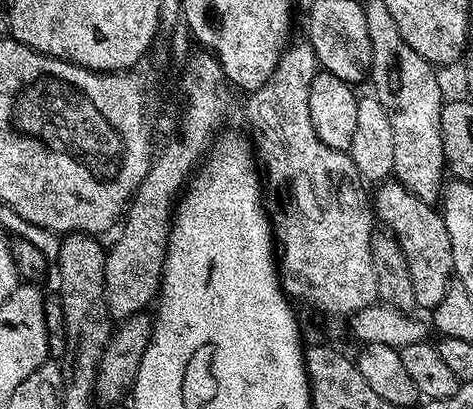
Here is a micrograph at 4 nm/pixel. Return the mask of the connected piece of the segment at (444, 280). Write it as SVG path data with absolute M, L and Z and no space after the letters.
M383 181L373 191L373 214L380 224L395 236L409 261L409 273L413 277L415 302L420 308L434 309L437 301L445 297L454 276L452 246L442 214L432 204L413 197L398 181Z

